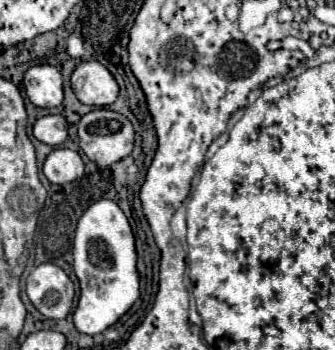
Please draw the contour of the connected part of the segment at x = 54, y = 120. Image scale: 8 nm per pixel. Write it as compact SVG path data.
M47 115L39 117L33 127L33 135L51 147L61 145L67 139L67 121L63 115Z

